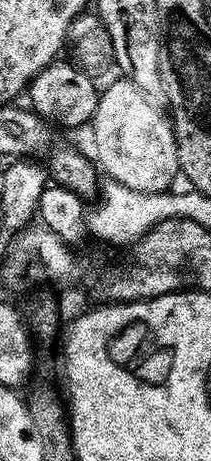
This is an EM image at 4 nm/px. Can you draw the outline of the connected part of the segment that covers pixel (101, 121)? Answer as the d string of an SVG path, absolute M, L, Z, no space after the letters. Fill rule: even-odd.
M125 78L117 79L112 81L107 88L103 87L98 98L96 114L92 121L92 129L94 128L93 159L103 173L107 172L105 175L109 179L115 180L121 186L143 191L145 194L169 192L175 187L174 179L179 179L180 176L173 123L168 119L167 113L161 107L158 109L154 105L157 103L151 97L144 95L132 81Z

